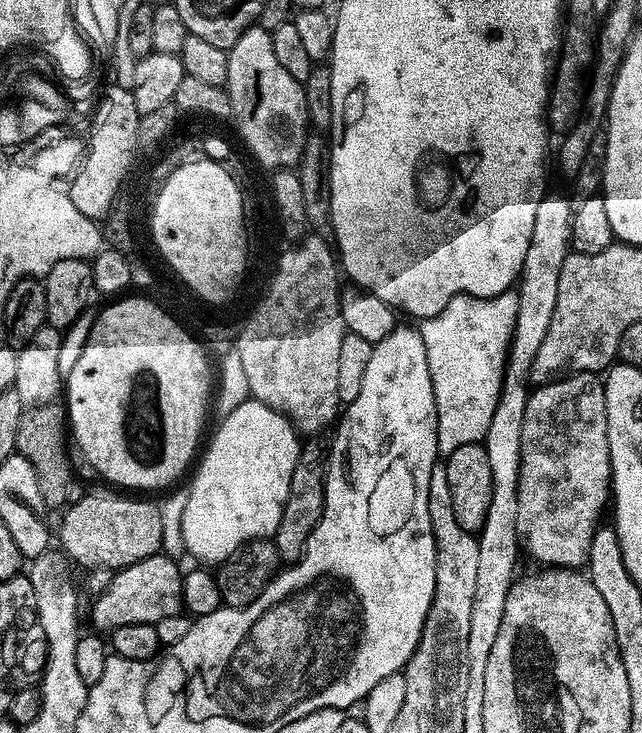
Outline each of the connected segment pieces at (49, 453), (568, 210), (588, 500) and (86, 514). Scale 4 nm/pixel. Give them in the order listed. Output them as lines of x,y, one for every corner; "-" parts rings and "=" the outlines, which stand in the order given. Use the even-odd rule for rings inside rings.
53,402
29,407
20,418
16,443
16,452
34,466
34,474
38,474
38,490
42,490
42,502
50,510
63,509
69,503
68,491
72,488
72,468
68,465
68,448
64,445
66,412
58,405
=
545,195
538,206
538,214
534,214
534,234
532,235
530,246
526,250
524,269
520,271
518,277
518,318
512,335
513,341
532,340
531,342
539,342
546,336
546,330
550,324
554,302
558,294
558,274
562,270
562,262
570,254
570,233
572,230
574,204
571,199
569,200
564,196
=
573,372
563,378
550,380
546,384
533,387
528,394
526,414
522,418
522,452
520,454
520,469
518,470
518,522
516,535
523,551
528,552
537,560
540,566
559,566
580,570
588,563
590,542
594,542
594,534
601,527
600,515
605,515
610,504
610,481
612,479
612,451
608,445
608,423
606,422
606,394
603,379
595,372
=
84,496
75,500
63,513
60,532
58,528
58,540
64,543
62,548
69,561
119,570
161,551
164,539
159,507
156,509
144,500
127,500
124,496

